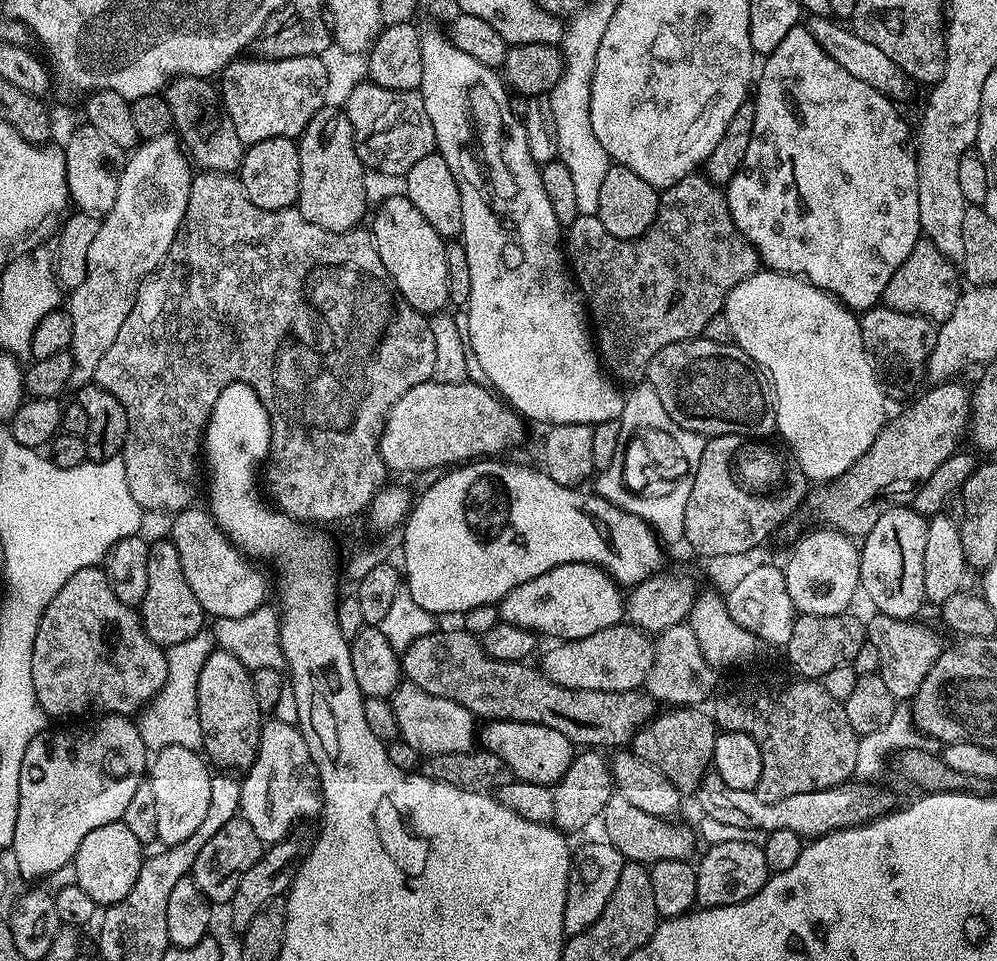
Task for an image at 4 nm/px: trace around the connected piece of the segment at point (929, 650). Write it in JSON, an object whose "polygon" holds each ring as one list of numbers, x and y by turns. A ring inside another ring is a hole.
{"polygon":[[872,614,866,620,867,643,872,644,874,650,878,650,878,675,882,682,886,682,886,687,890,689,890,694,894,694,897,702,911,701,918,686,922,686,922,678,930,674,930,666,934,666,942,651,942,644,916,623,915,619,899,620,879,614]]}

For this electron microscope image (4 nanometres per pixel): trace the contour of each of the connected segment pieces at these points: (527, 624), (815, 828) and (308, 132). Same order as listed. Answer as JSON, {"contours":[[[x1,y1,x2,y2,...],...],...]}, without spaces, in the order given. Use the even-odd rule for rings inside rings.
{"contours":[[[563,564,522,586,514,586,510,594,500,599,501,621,522,626,526,630,544,636,556,636,557,641,586,638,606,626,614,626,624,620,625,593,603,568,594,564]],[[709,770,700,779,694,793,694,799,700,803,700,812,710,818,718,818,718,822,726,822,726,826,738,826,746,834,760,832,767,834,774,830,794,830,802,838,815,838,837,832,843,828,856,828,860,824,868,824,879,816,893,811,898,801,876,782,849,782,839,784,826,790,818,790,810,794,790,794,790,798,782,798,778,802,762,802,754,790,734,790,734,786,726,786,720,775]],[[340,106,320,108,318,114,310,118,298,143,302,162,298,207,302,218,331,232,348,232,357,227,368,208,368,188,364,185,366,169,354,150,347,112]]]}

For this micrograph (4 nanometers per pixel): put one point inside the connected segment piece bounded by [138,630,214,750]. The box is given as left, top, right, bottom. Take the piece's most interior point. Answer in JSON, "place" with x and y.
{"place":[170,719]}

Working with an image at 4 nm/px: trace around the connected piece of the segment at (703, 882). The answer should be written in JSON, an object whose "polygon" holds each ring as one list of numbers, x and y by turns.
{"polygon":[[745,838,713,844,701,858,700,864,695,865,696,902,700,908,721,908,746,902,762,890,770,875,766,866,766,854,759,843,751,844,750,840]]}

